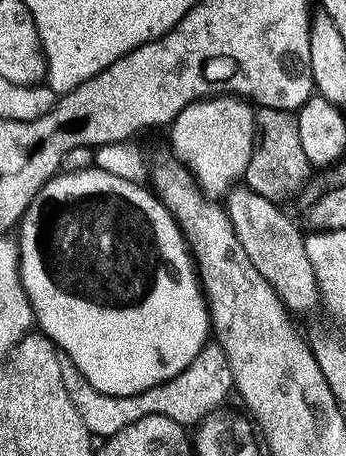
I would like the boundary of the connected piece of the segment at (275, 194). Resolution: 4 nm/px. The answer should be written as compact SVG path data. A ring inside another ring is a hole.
M262 108L256 111L256 144L243 180L251 190L271 202L285 202L304 186L311 172L310 162L301 147L298 122L298 117L292 111Z

